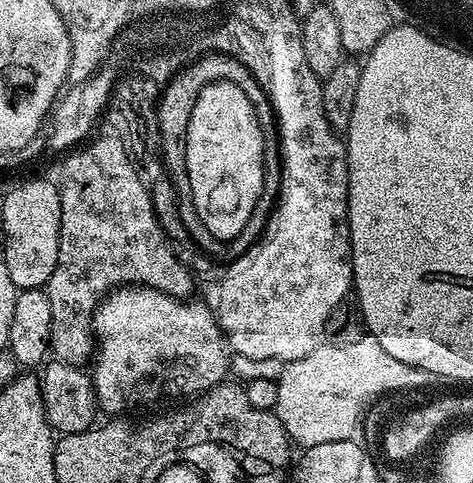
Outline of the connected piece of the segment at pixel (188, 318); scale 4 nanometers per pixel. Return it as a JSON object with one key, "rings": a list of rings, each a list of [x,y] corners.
{"rings":[[[121,286],[109,293],[92,313],[92,333],[94,335],[94,357],[90,362],[92,386],[96,390],[104,390],[106,386],[120,386],[114,382],[126,382],[132,378],[140,378],[142,372],[176,372],[182,374],[182,380],[200,380],[200,384],[212,384],[222,381],[228,374],[228,358],[230,351],[225,343],[224,335],[220,332],[220,323],[216,321],[213,307],[204,302],[192,302],[183,298],[173,298],[170,294],[163,294],[160,290],[152,290],[149,286]]]}

